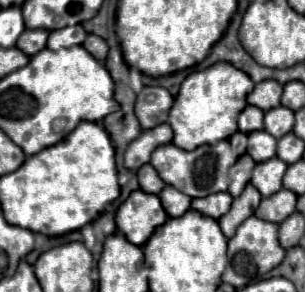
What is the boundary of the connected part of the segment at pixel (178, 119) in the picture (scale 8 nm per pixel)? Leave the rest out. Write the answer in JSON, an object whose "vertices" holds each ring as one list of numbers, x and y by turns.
{"vertices":[[216,63,204,71,190,73,180,85,180,93,170,109,168,123,174,131,172,143,184,151,192,151,200,145,214,145,238,131,238,115,246,107,246,97,254,89,252,79,230,67,230,63]]}

